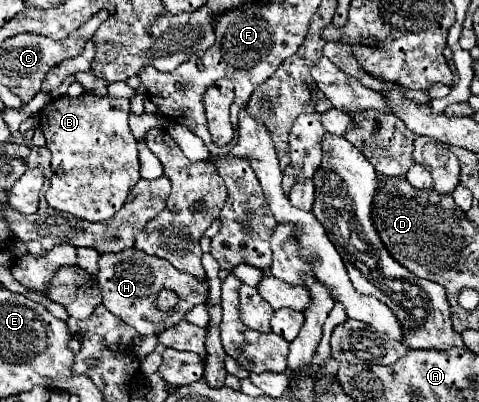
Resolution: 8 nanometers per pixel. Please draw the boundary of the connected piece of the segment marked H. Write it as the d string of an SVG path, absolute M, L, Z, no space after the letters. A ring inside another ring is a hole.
M134 247L120 253L102 253L98 259L96 279L102 293L102 305L110 313L116 313L126 325L134 327L140 335L160 335L164 329L174 327L178 321L184 319L184 313L188 309L204 303L204 291L208 289L208 283L200 283L198 279L184 275L164 259L146 255ZM162 289L170 289L180 297L172 313L160 313L158 307L152 305L156 303L156 297Z

